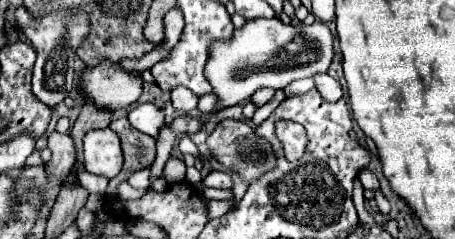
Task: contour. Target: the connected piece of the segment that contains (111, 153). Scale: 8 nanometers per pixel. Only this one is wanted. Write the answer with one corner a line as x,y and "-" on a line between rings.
91,130
83,138
85,152
85,170
105,178
113,178
121,172
123,152
119,136
111,130

